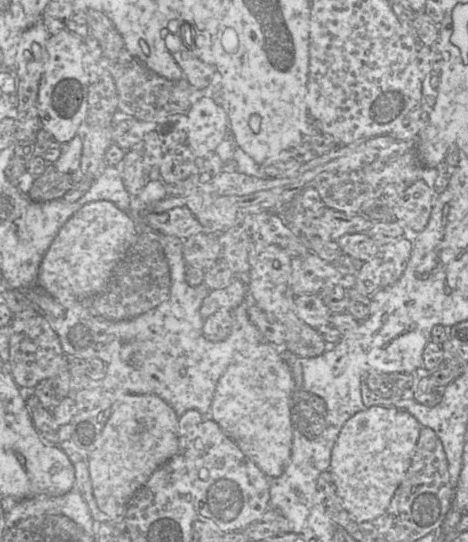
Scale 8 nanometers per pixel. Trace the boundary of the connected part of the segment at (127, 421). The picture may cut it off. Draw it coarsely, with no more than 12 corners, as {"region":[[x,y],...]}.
{"region":[[154,394],[117,402],[89,456],[111,520],[179,452],[178,420]]}

